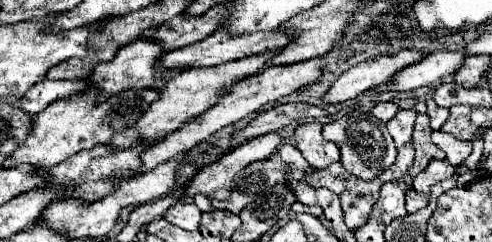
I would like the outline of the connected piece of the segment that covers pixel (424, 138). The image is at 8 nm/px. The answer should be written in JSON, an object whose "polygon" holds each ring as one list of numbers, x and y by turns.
{"polygon":[[417,115,415,129,413,129,413,147,415,147,415,161,409,169,409,175,415,177,421,173,431,159,443,159,445,153,431,141,431,127,427,115]]}

